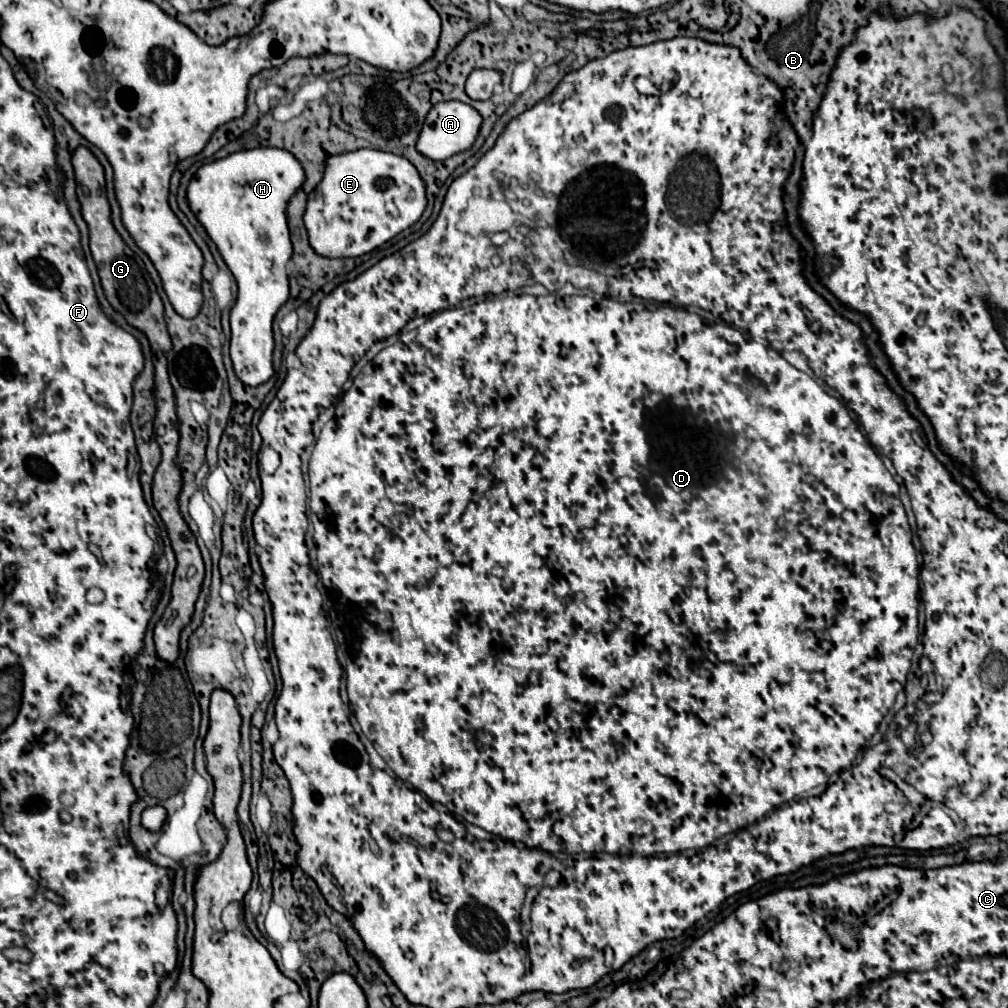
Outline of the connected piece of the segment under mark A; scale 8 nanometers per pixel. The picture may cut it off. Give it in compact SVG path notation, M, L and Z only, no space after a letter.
M462 101L436 103L430 109L430 113L428 113L424 125L422 125L422 133L418 137L416 149L420 149L420 153L424 153L432 161L444 161L444 159L448 159L456 153L468 151L478 137L480 125L482 125L482 115L474 107L470 107Z

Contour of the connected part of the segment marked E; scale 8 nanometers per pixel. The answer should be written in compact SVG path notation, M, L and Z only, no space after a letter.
M358 149L328 157L320 189L316 187L308 197L304 223L318 255L358 257L414 225L426 203L425 184L408 159L386 151Z

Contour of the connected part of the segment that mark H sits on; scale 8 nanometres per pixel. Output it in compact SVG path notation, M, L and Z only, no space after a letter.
M258 147L202 165L188 185L190 209L218 245L238 283L238 299L230 311L230 357L238 379L252 387L266 383L274 375L272 321L290 297L286 265L292 257L292 241L286 209L304 181L304 167L290 151Z

